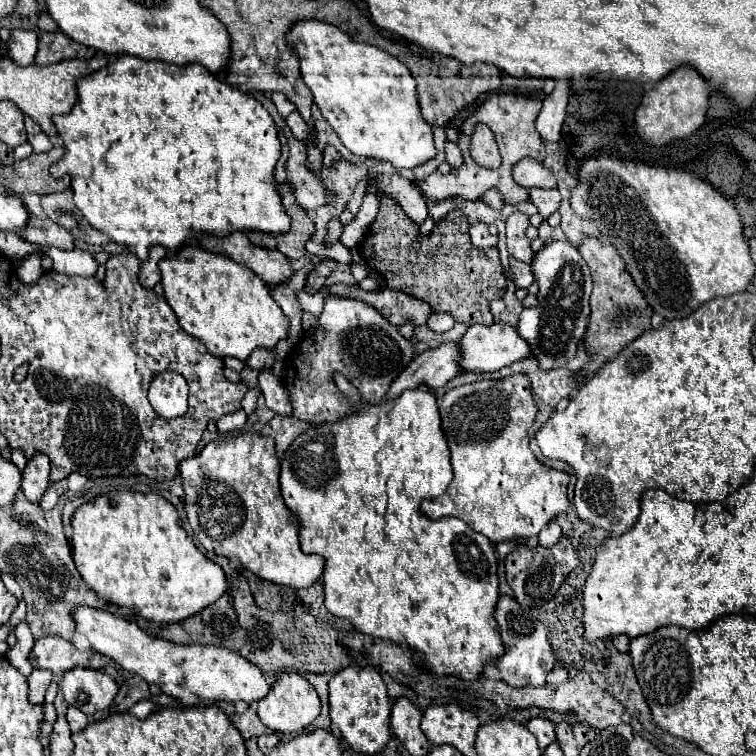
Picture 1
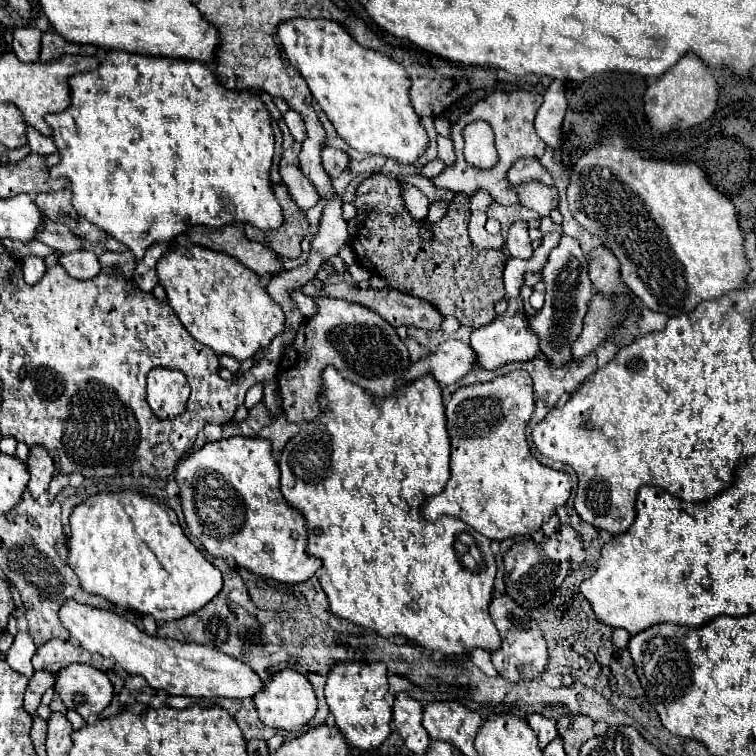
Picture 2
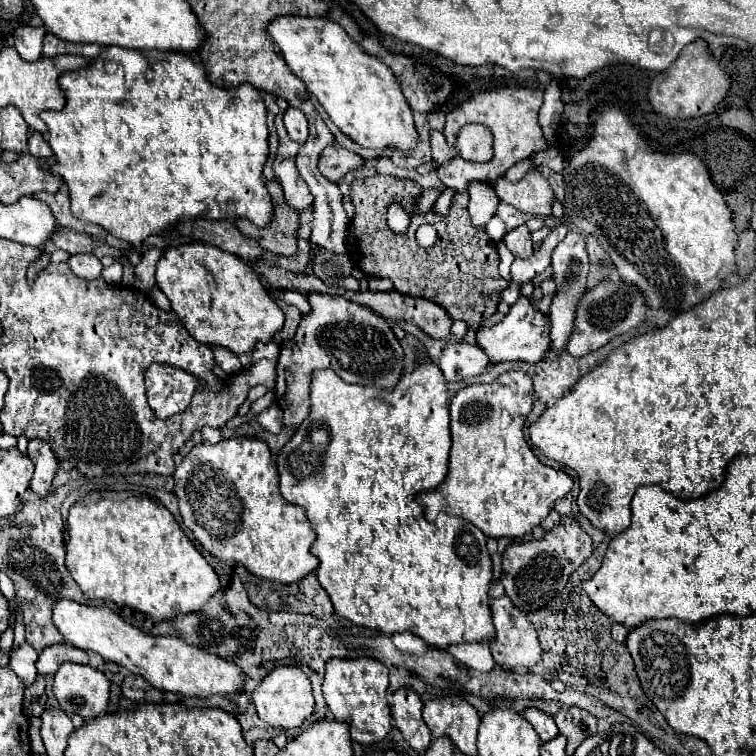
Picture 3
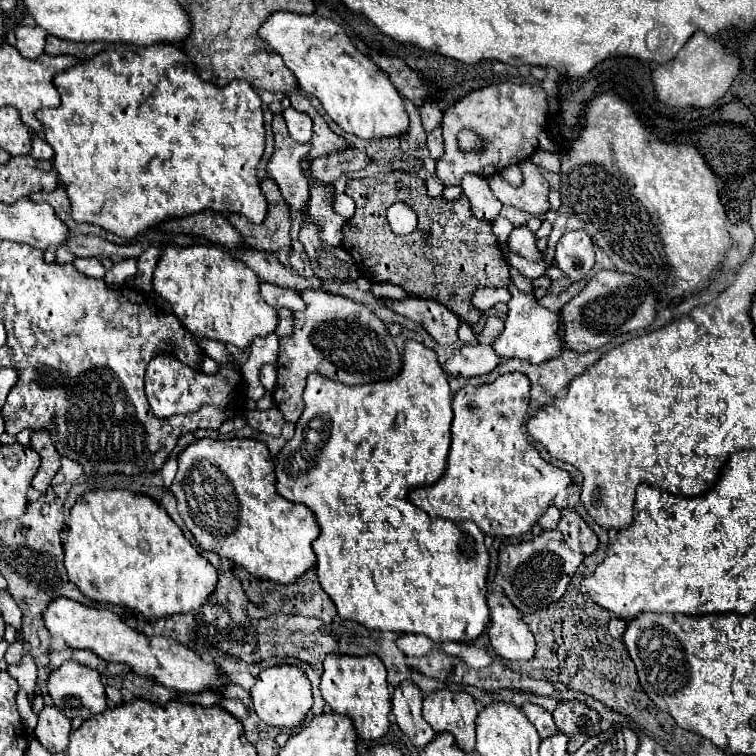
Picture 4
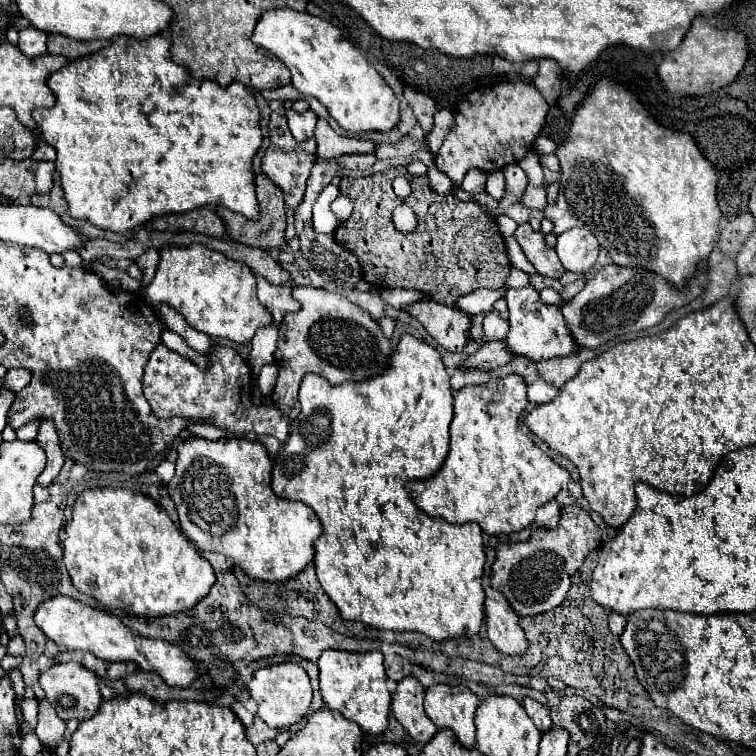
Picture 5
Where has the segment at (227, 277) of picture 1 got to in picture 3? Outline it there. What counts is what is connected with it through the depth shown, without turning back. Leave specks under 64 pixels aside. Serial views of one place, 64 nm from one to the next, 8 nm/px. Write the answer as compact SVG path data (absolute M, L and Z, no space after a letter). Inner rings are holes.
M210 244L168 248L158 260L156 284L168 296L172 310L186 330L202 344L218 344L244 354L256 342L270 342L284 324L280 306L270 300L252 268L242 258Z

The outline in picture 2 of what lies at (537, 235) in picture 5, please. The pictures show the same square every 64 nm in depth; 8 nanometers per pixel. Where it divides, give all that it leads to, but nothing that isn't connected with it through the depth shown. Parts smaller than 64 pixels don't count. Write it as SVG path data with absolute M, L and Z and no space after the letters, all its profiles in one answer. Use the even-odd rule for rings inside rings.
M514 222L510 226L506 248L514 258L530 258L530 238L528 238L526 222Z

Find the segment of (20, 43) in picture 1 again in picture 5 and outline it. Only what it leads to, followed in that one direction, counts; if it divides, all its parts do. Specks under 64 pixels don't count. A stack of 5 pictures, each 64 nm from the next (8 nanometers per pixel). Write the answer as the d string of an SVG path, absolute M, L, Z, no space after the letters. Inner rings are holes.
M28 26L28 28L22 28L18 34L20 34L18 48L28 58L34 58L34 56L40 56L40 54L46 52L46 40L48 40L48 34L46 32L40 32L40 30Z

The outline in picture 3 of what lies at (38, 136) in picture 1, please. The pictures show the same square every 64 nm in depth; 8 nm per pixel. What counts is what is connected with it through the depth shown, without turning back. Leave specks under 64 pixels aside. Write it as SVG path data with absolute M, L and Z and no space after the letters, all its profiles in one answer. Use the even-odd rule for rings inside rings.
M32 132L30 134L30 142L28 144L30 144L28 148L30 148L30 154L32 156L36 156L36 158L50 158L52 156L52 148L44 140L44 136L38 134L38 132Z

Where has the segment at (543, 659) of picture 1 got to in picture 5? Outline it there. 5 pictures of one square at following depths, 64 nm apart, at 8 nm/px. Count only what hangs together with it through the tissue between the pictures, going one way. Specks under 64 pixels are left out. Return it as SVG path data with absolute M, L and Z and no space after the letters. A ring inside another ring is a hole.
M486 588L484 592L486 628L490 642L496 646L496 650L504 654L522 654L528 648L528 642L520 628L516 612L510 608L508 600L504 600L504 596L498 590Z

